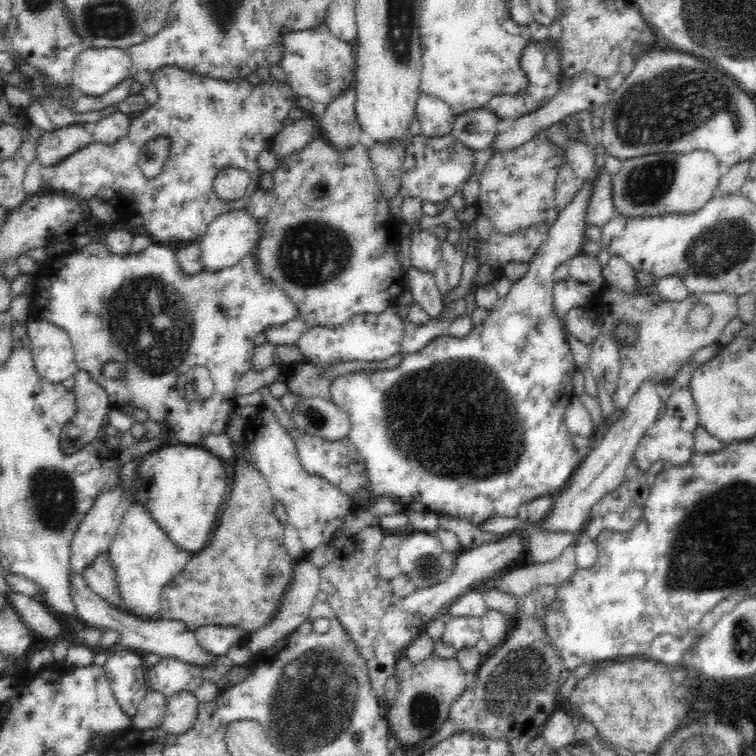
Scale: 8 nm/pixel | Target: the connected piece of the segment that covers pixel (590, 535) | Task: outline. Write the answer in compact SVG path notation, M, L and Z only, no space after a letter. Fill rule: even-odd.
M632 458L632 462L626 468L622 484L616 490L608 492L604 498L600 498L592 507L588 520L584 524L584 528L577 540L581 538L595 540L603 530L612 530L616 535L629 532L641 519L641 514L644 512L644 507L649 497L650 487L651 485L648 484L646 477L644 477L644 472L638 468L635 458Z

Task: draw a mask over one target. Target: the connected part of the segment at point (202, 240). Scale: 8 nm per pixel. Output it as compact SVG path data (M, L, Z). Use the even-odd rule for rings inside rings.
M244 207L216 216L208 224L206 232L198 240L200 245L200 261L203 269L216 272L222 268L230 268L242 261L244 256L252 254L260 241L259 219L250 216Z

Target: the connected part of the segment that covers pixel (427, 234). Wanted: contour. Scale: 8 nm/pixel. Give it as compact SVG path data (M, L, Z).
M421 229L410 237L411 266L422 272L435 274L442 259L441 245L436 235L433 231Z

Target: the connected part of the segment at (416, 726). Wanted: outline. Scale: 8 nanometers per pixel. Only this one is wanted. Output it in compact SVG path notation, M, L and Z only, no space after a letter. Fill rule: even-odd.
M405 649L400 650L394 674L399 689L396 698L384 710L384 715L391 733L403 748L432 737L440 725L449 720L450 705L465 691L465 674L455 658L430 654L422 662L412 664Z

